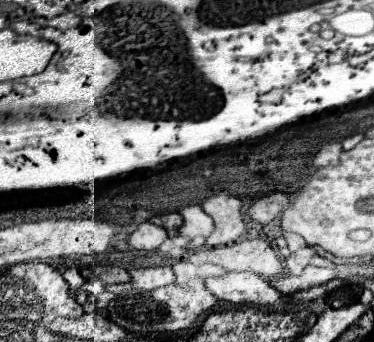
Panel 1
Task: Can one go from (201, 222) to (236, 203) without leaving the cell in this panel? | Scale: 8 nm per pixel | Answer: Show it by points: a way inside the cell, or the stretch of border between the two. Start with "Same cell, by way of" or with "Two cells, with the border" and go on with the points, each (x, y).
Two cells, with the border (204, 210), (214, 219), (215, 224), (214, 231), (212, 232), (212, 234), (210, 234), (210, 237), (208, 238)

